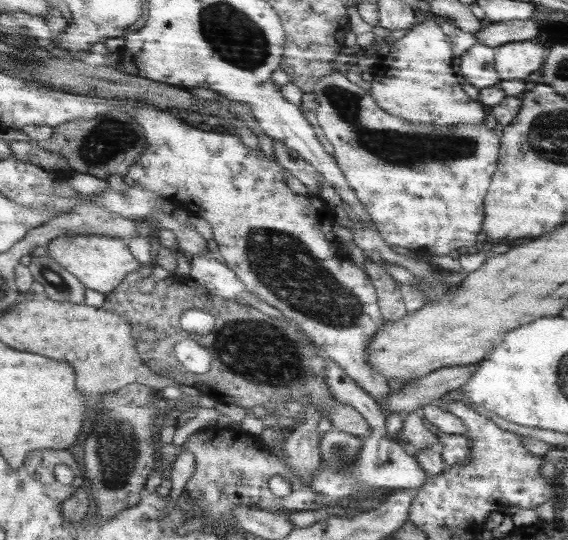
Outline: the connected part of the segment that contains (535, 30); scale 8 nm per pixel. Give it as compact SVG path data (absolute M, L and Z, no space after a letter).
M534 19L485 24L473 33L480 45L496 48L508 42L528 41L538 37L540 29Z

